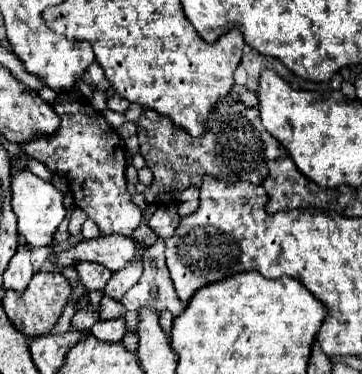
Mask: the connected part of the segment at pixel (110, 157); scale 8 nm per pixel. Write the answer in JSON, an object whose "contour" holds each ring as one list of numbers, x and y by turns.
{"contour":[[63,90,57,94,53,110,61,118,57,134,39,138,35,136,33,140,23,144,23,150,35,160,47,164,53,174,63,176,69,182,75,206,81,208,91,220,95,220,103,236,133,234,143,220,143,212,131,202,131,194,127,192,127,160,125,146,119,134,103,118,103,114,91,106,91,102,87,102,83,96,73,94,71,90]]}

